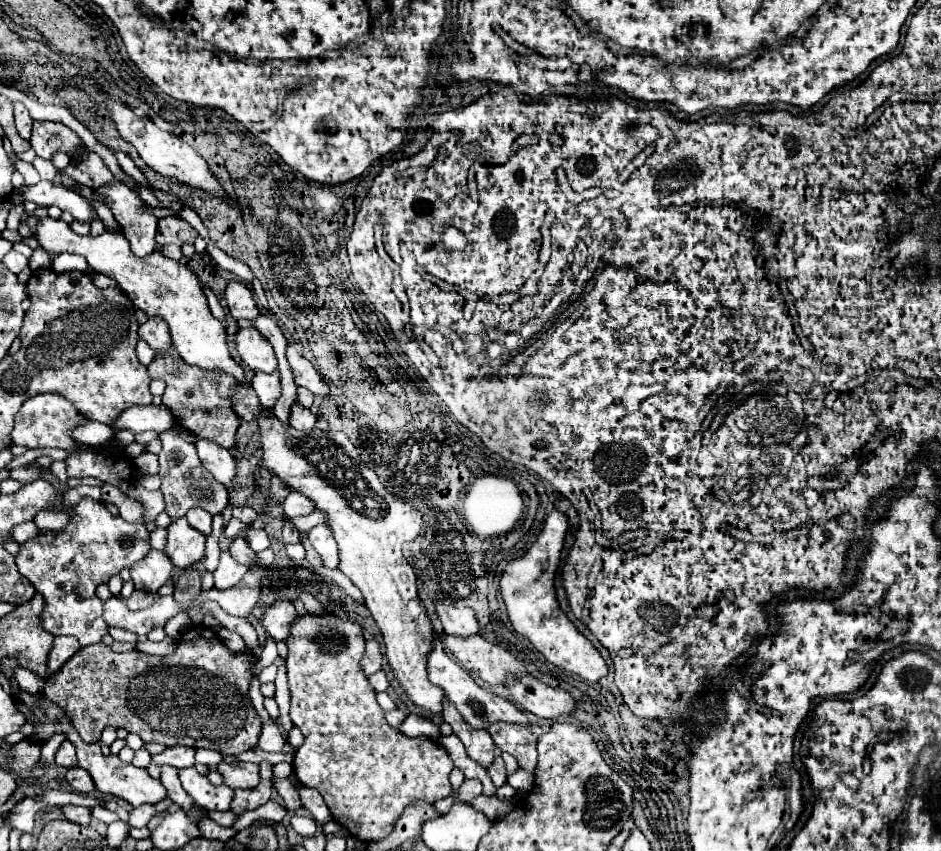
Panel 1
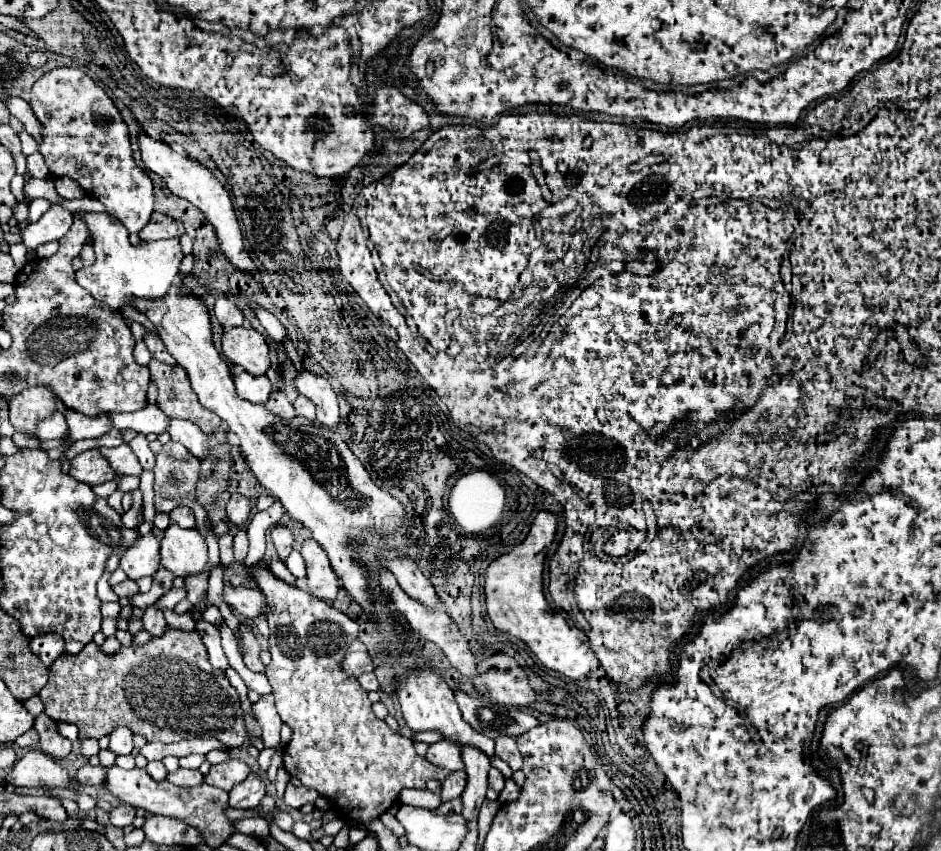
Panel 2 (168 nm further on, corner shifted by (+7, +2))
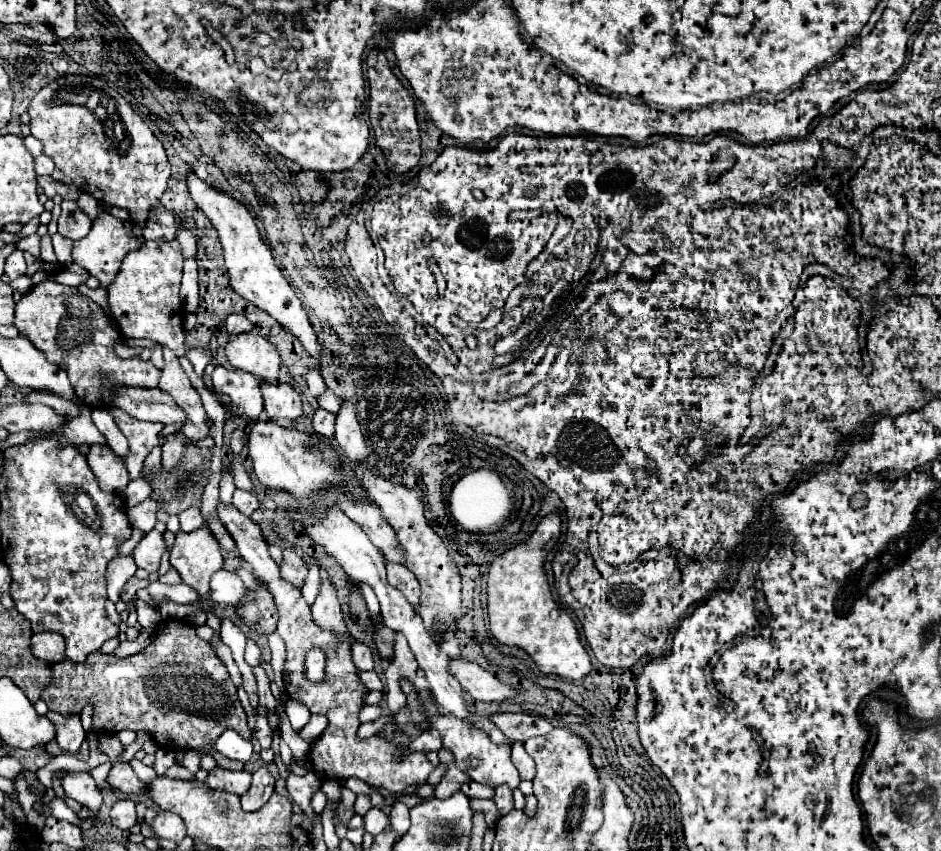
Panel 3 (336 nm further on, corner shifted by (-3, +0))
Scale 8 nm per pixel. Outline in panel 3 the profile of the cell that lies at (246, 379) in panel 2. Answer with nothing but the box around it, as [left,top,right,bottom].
[212,367,264,421]

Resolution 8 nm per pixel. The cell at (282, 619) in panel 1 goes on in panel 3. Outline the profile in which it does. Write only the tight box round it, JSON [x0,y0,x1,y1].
[208,569,246,605]

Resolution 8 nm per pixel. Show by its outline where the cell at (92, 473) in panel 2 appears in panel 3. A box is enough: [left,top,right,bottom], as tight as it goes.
[86,445,130,493]

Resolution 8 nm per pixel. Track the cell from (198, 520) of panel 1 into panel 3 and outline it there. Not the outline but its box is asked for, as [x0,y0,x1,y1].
[178,507,204,533]

